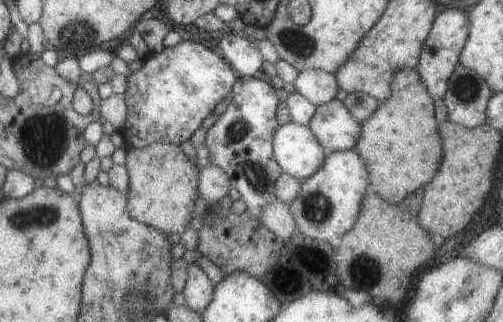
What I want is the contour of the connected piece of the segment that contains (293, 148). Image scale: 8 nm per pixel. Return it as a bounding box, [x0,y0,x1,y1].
[274,121,327,181]

